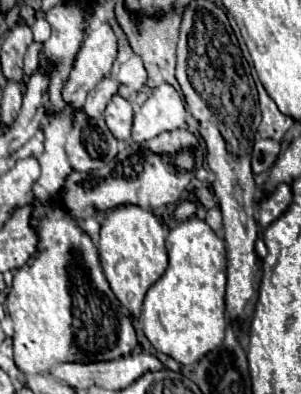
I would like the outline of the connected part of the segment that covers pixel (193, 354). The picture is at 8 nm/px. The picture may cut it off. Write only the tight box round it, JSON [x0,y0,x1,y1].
[140,217,226,365]

